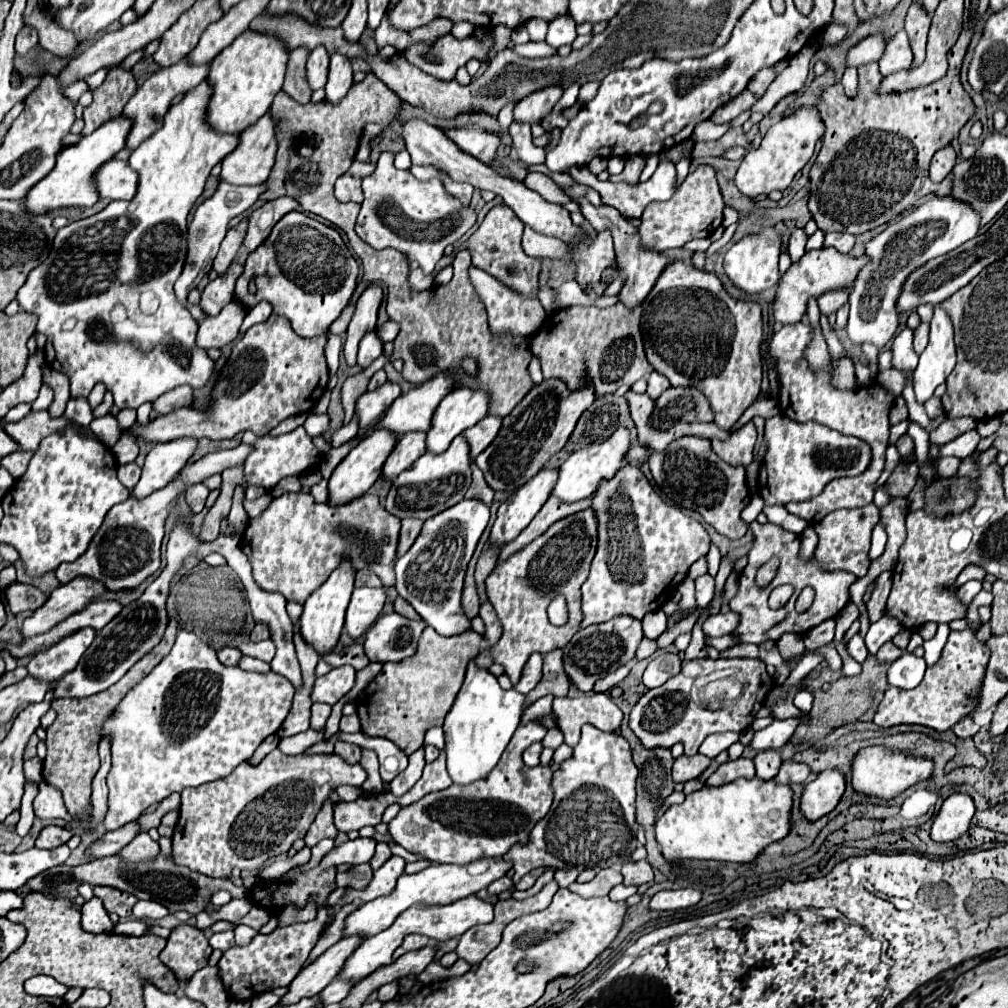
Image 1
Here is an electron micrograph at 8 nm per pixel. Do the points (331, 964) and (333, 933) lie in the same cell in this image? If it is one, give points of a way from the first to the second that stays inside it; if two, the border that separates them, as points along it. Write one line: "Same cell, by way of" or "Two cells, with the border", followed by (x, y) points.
Two cells, with the border (303, 967), (313, 963), (319, 955), (325, 953), (329, 947), (332, 947), (343, 938)

